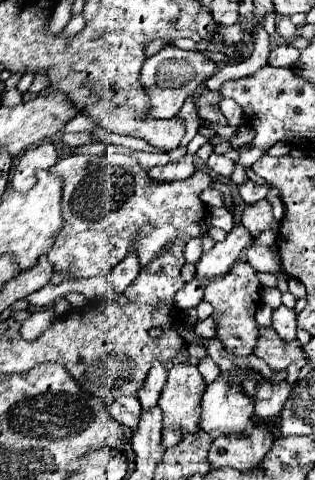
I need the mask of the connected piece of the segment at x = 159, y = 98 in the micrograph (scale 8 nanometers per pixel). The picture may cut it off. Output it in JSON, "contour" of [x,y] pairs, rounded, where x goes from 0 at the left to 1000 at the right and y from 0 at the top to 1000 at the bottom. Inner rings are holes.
{"contour":[[[524,98],[454,131],[448,144],[448,177],[460,181],[479,206],[479,240],[498,248],[543,248],[568,235],[594,202],[619,202],[644,173],[689,148],[689,131],[644,110],[581,106],[562,98]]]}

